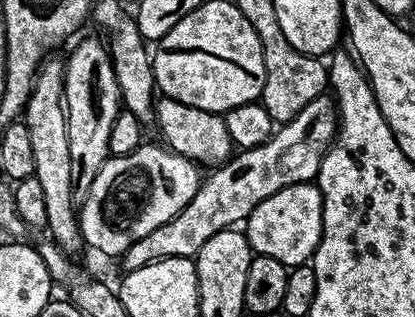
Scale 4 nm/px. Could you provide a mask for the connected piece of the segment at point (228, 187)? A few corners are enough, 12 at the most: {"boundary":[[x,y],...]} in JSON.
{"boundary":[[317,96],[232,154],[177,217],[133,241],[124,272],[190,260],[289,185],[312,182],[339,130]]}

